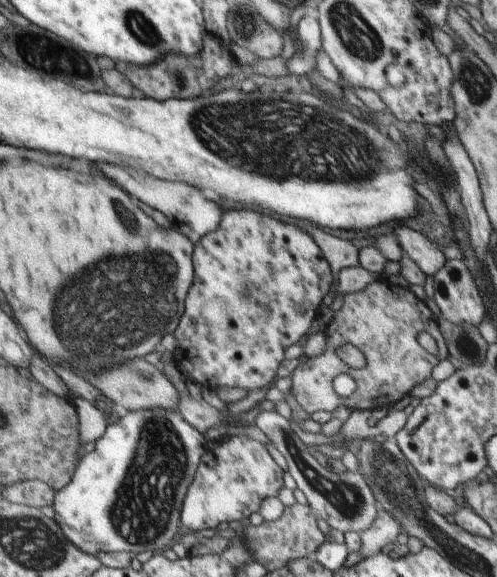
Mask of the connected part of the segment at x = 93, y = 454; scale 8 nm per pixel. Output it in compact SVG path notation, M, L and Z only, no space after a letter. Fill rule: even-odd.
M154 408L151 410L130 410L126 416L120 418L118 423L110 423L105 435L95 441L96 448L86 454L79 461L77 465L76 475L74 481L70 482L61 491L58 491L55 497L55 504L53 505L56 513L56 521L61 525L63 533L67 539L70 540L78 549L81 549L87 554L97 556L101 551L110 553L128 552L133 554L144 553L144 551L153 551L155 553L162 553L164 547L171 547L172 539L178 533L180 527L180 509L183 508L182 501L188 495L189 485L193 483L192 479L196 475L200 467L202 456L205 455L206 437L193 425L190 425L178 411L165 410Z

